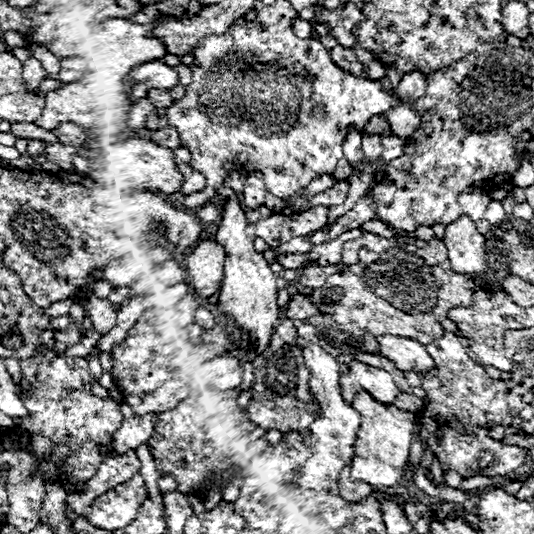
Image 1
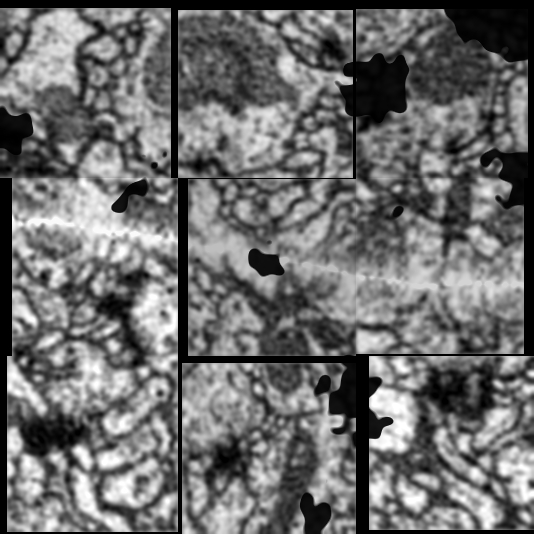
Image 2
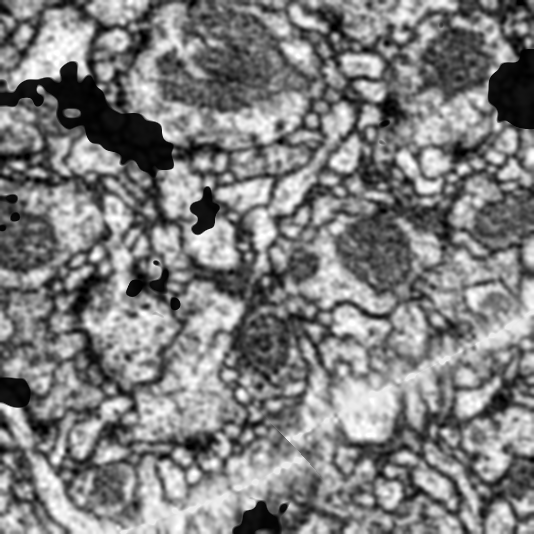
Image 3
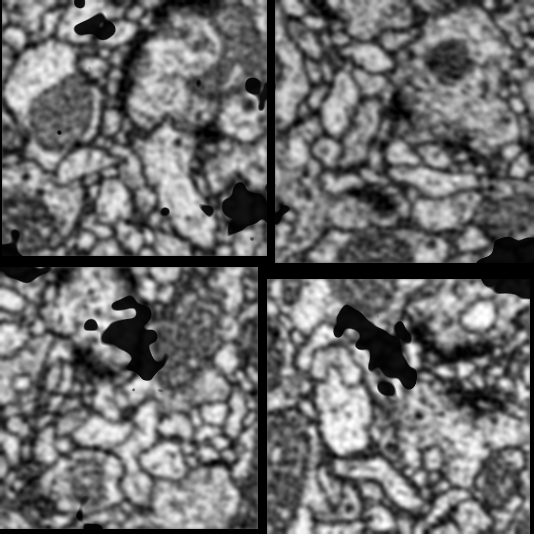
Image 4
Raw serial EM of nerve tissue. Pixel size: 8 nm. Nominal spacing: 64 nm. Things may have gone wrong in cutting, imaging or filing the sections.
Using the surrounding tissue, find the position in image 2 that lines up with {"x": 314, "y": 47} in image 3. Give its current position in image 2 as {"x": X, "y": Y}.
{"x": 307, "y": 63}

